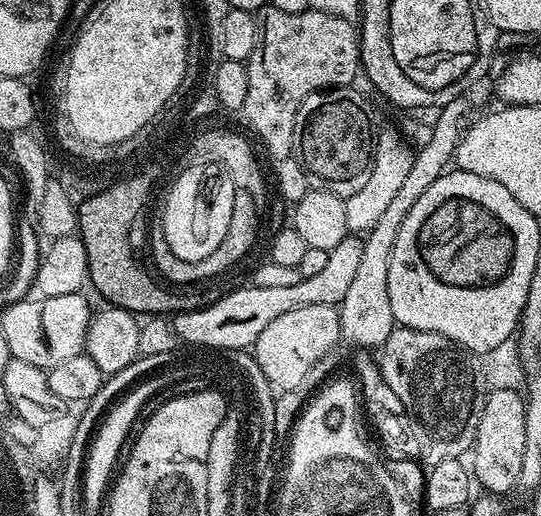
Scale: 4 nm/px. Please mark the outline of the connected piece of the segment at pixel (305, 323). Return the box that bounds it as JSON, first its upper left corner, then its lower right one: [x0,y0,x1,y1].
[252,305,339,389]

